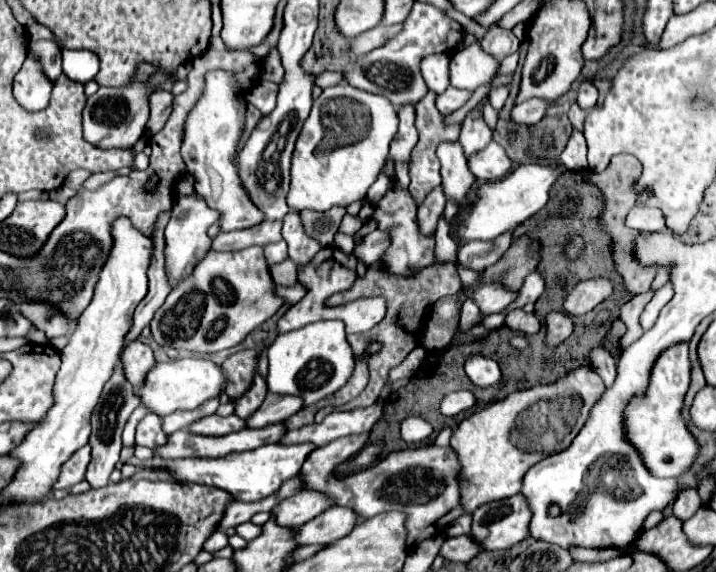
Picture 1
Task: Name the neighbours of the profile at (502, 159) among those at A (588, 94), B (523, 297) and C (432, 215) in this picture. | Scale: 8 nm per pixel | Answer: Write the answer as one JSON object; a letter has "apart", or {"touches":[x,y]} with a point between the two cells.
{"A":"apart","B":"apart","C":"apart"}

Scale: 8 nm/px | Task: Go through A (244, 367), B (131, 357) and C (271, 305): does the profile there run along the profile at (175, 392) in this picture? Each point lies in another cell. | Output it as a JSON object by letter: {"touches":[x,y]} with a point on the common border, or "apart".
{"A":{"touches":[224,376]},"B":{"touches":[144,377]},"C":{"touches":[197,355]}}

